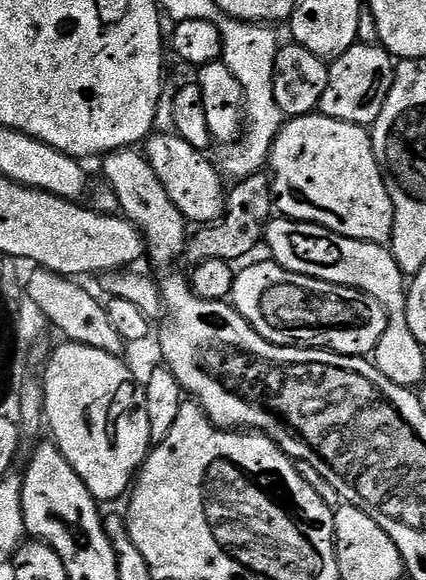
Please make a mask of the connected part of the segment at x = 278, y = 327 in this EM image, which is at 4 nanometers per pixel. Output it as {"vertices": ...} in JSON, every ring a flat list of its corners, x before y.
{"vertices":[[273,260,246,266,234,275,232,305,248,324,264,340,277,346,301,346,311,350,331,350,334,354,347,354,353,358,373,355,380,336,386,331,387,314,382,305,363,290,353,290,351,286,339,284,326,278,313,278,296,272,288,272]]}

